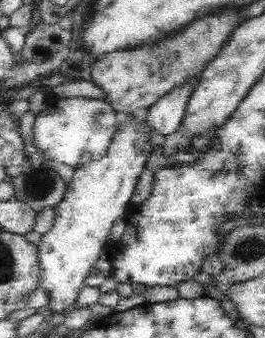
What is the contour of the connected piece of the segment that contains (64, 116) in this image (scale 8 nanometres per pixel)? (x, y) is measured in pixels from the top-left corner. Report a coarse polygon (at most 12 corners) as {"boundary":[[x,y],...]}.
{"boundary":[[49,97],[35,146],[77,168],[107,154],[120,115],[103,99]]}

